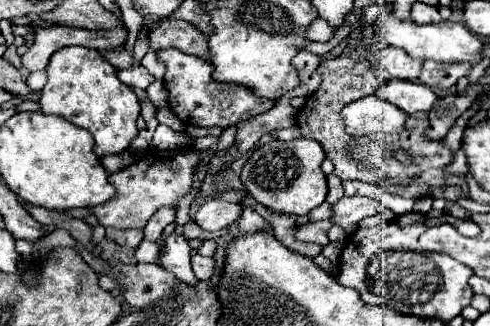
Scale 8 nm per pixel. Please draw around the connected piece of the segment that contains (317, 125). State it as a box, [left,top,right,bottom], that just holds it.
[298,57,380,180]

